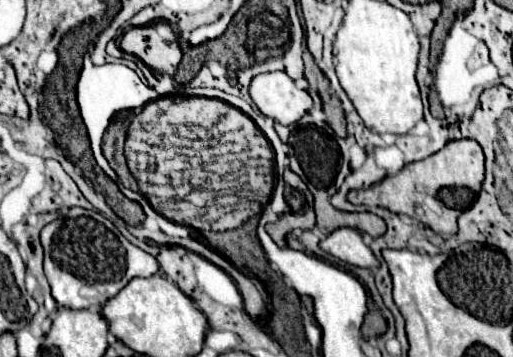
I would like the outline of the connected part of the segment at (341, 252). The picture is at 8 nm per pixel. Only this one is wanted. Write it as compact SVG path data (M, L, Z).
M341 227L341 229L333 231L327 239L323 239L319 243L319 247L325 253L329 253L329 255L345 261L345 263L351 263L355 267L367 267L367 269L379 267L379 261L375 259L371 249L363 243L361 233L355 229Z

